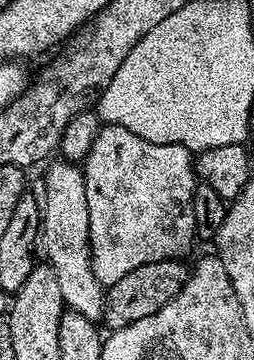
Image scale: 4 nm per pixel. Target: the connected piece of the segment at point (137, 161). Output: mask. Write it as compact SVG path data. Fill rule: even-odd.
M109 123L100 126L81 166L85 177L85 201L89 205L93 273L97 273L97 281L101 281L104 288L121 281L125 273L141 269L141 265L186 256L191 242L197 239L193 221L197 176L192 152L183 145L157 145L153 141L145 141L145 137L137 137L137 133L129 133L129 129Z

